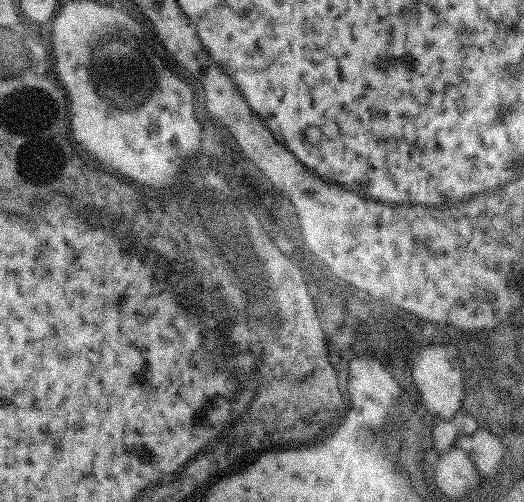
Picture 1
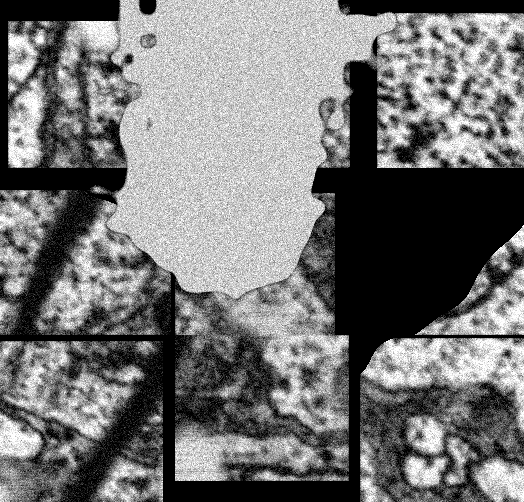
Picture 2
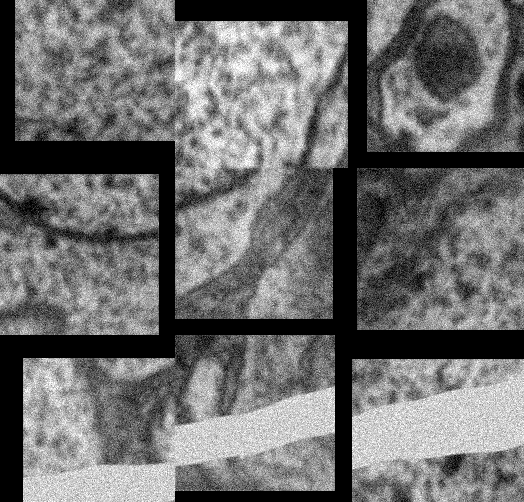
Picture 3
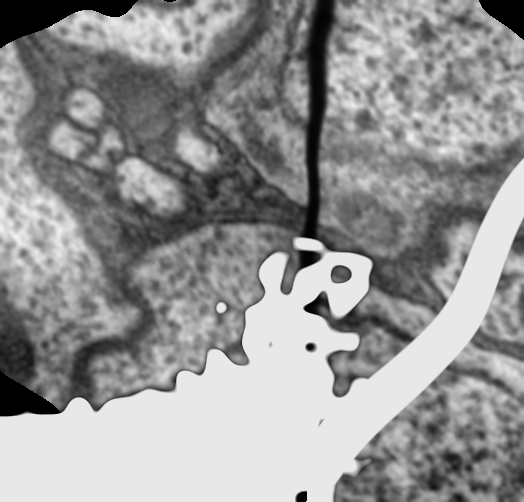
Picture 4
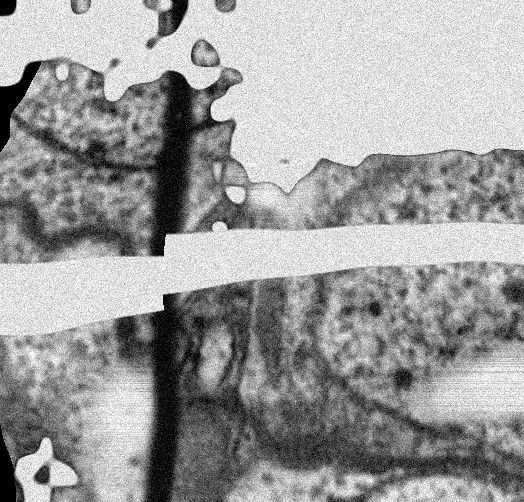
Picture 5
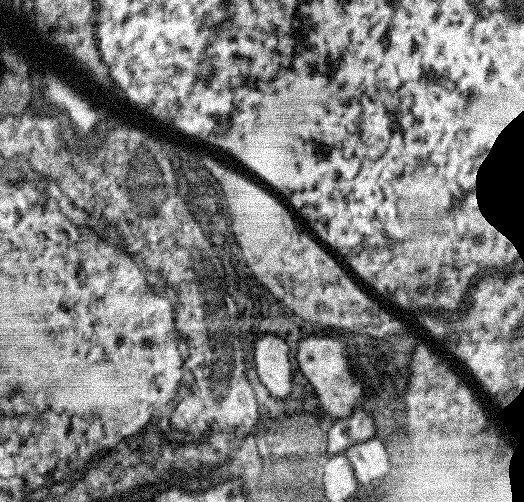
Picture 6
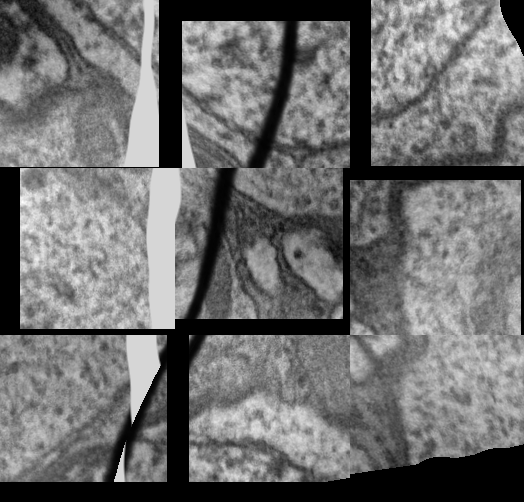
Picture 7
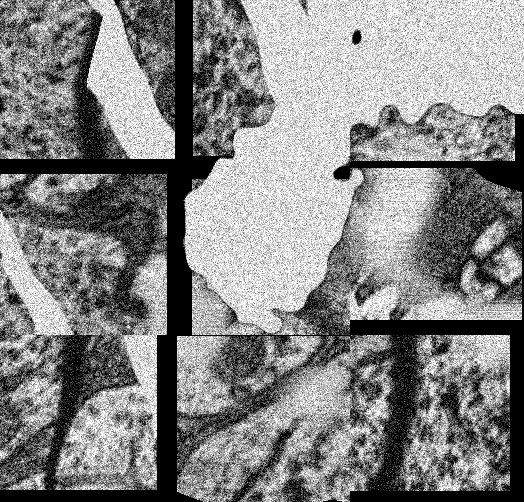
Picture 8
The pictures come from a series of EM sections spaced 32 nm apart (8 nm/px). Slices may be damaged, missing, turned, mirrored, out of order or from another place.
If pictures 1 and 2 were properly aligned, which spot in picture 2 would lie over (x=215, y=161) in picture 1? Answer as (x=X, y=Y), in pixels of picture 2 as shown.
(x=241, y=403)

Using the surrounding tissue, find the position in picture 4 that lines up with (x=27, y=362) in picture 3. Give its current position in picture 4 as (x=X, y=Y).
(x=63, y=329)

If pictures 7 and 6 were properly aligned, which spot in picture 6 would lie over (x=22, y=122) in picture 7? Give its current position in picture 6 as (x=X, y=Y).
(x=80, y=139)

